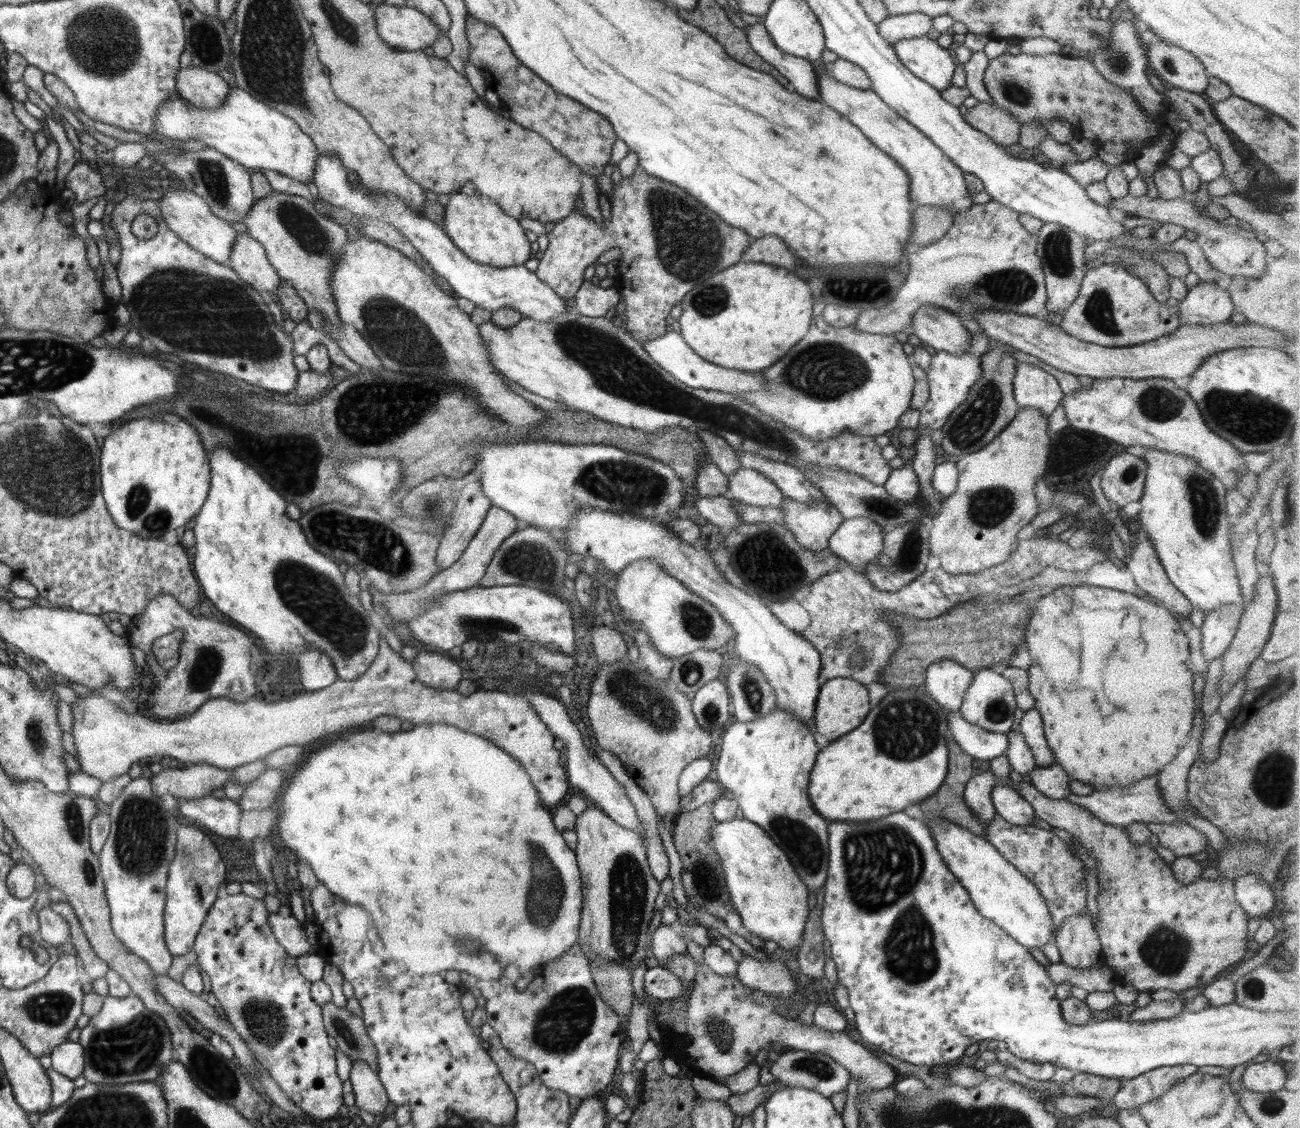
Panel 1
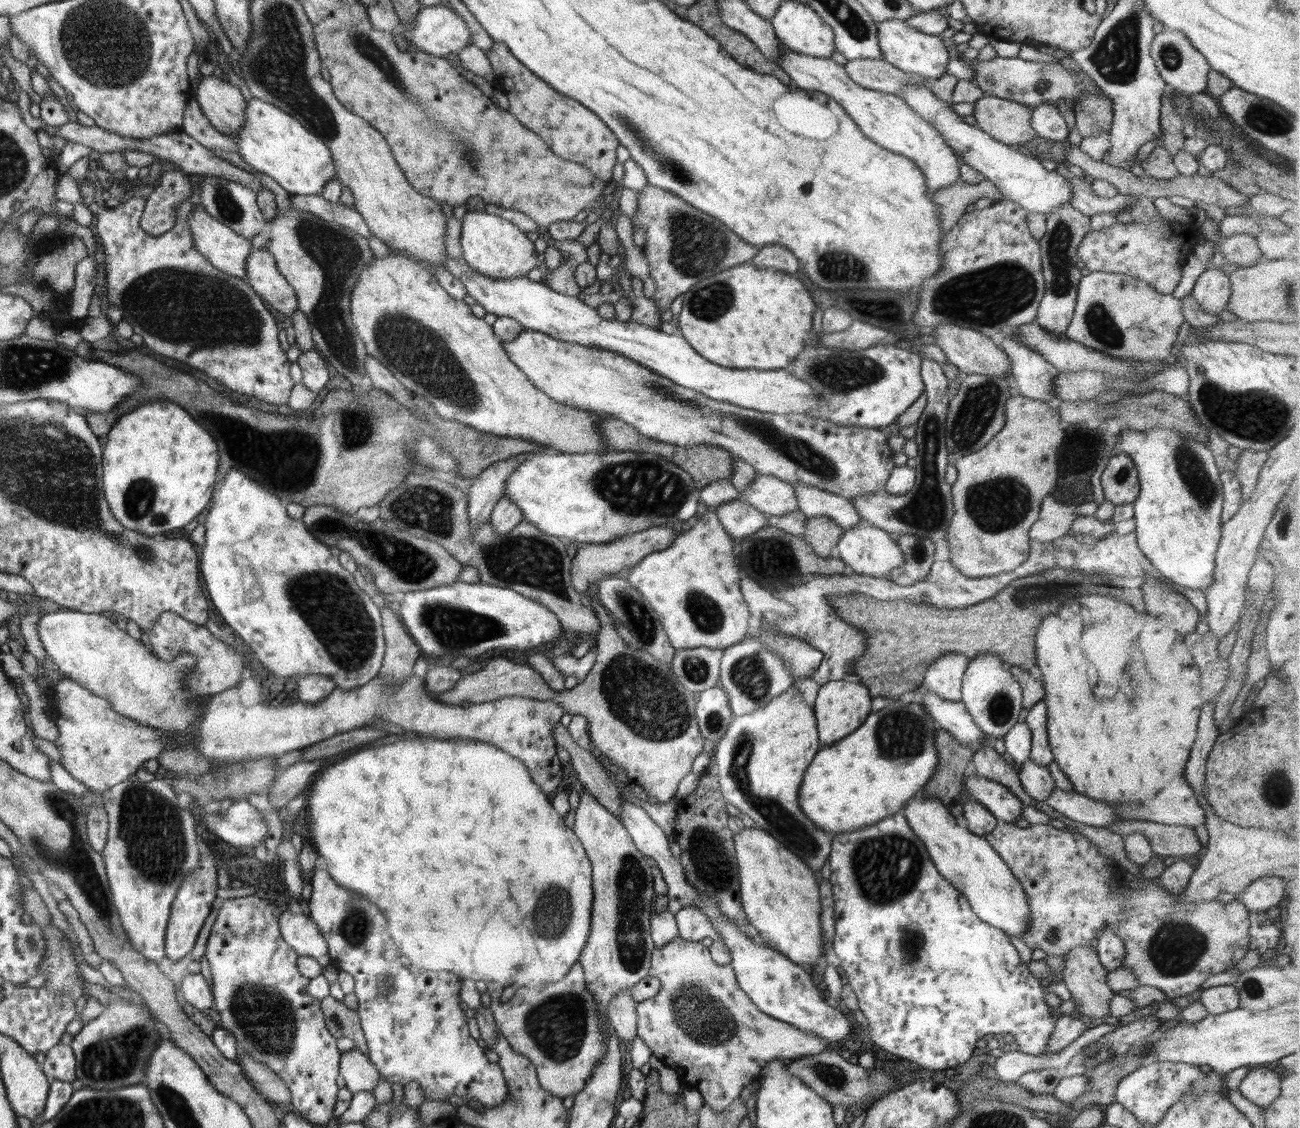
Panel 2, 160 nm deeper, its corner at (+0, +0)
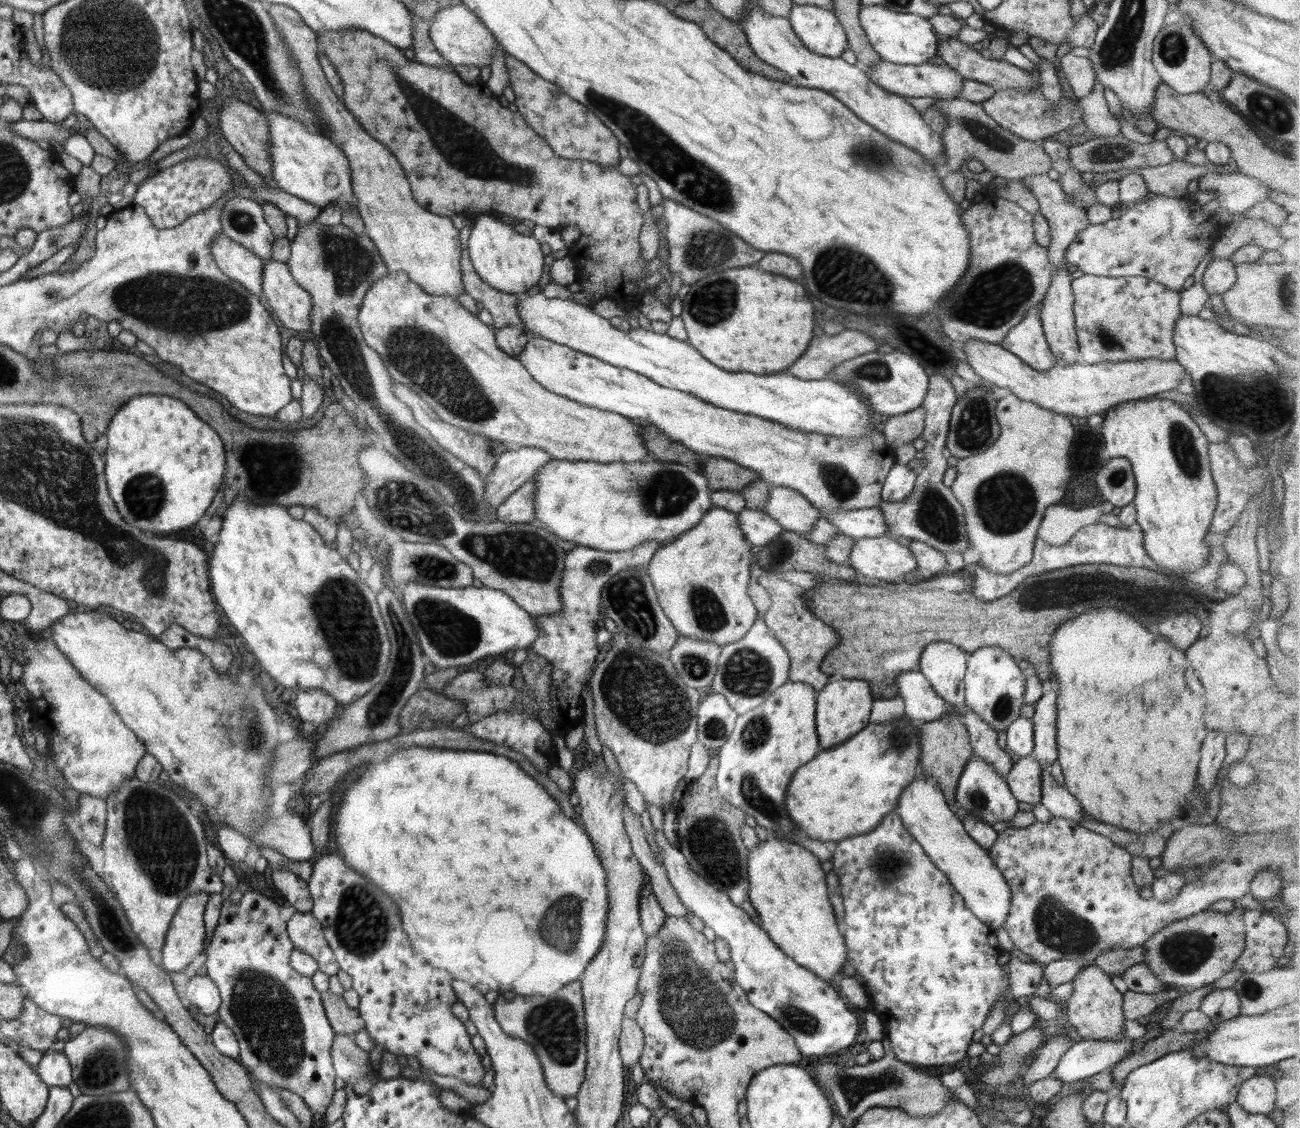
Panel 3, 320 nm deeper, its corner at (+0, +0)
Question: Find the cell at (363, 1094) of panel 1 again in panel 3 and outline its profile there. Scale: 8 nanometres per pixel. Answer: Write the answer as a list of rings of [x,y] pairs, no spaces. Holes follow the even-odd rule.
[[[337,1034],[331,1047],[335,1073],[346,1083],[354,1083],[357,1079],[375,1070],[369,1058],[369,1052],[361,1050],[353,1037],[347,1034]]]

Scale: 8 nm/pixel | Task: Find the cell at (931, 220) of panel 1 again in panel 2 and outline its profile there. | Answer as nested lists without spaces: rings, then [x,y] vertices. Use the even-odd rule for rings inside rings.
[[[960,178],[953,185],[939,188],[929,195],[937,204],[941,232],[944,233],[949,231],[979,198],[990,198],[994,201],[1003,198],[1000,189],[988,179],[978,184],[968,184]]]

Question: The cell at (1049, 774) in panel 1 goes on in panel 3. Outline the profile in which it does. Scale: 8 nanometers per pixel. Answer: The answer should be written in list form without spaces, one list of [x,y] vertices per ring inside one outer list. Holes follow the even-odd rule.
[[[1033,756],[1021,757],[1013,763],[1005,782],[1014,799],[1034,806],[1039,804],[1044,769]]]

